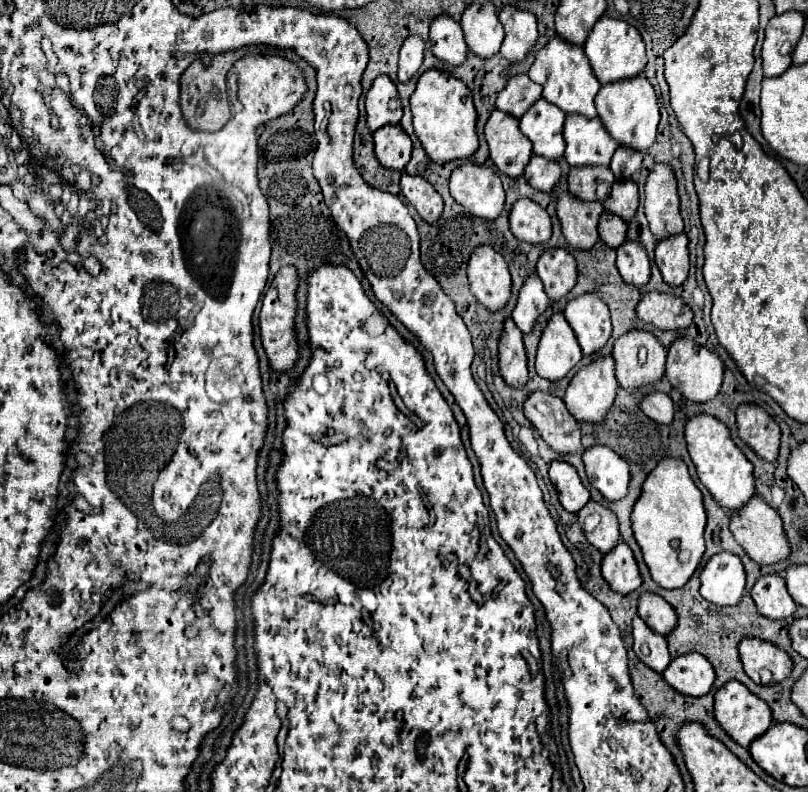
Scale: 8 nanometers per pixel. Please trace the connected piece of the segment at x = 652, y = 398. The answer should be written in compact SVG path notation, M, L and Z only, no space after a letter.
M651 392L641 402L641 410L659 424L671 424L671 420L673 420L673 402L663 392Z

